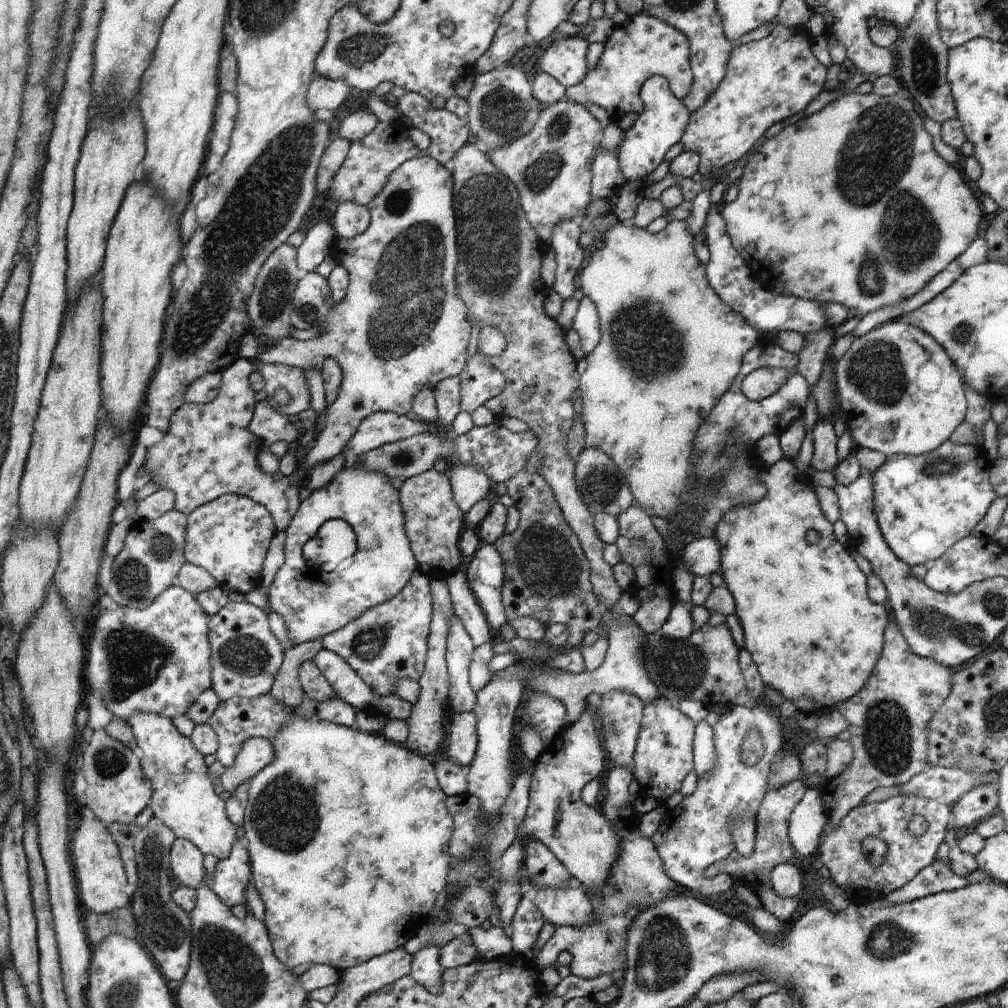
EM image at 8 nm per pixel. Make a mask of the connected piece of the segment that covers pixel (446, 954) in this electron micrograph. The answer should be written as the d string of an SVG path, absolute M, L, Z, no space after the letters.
M467 932L457 937L448 937L446 943L439 947L439 961L444 969L467 965L476 958L479 958L476 947Z

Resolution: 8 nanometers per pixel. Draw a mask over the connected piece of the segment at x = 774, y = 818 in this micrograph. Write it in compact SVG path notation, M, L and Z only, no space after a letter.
M803 778L793 780L788 784L783 784L777 789L767 789L767 793L761 802L760 808L755 814L755 849L752 856L740 857L737 862L730 858L721 860L709 866L708 874L714 876L718 873L730 874L734 880L749 882L754 890L758 893L762 906L773 914L778 920L786 923L798 906L798 902L794 899L783 899L779 897L769 883L769 872L782 863L793 862L796 852L793 849L789 839L789 818L796 805L805 795L807 786Z

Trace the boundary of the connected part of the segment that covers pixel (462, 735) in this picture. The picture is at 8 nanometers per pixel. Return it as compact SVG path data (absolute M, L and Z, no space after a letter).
M473 711L455 713L450 720L447 734L448 760L457 765L469 766L476 756L477 751L477 728L476 715Z

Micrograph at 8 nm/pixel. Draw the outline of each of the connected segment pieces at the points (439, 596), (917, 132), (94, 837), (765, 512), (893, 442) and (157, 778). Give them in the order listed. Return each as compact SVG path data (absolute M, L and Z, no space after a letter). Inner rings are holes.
M431 580L429 585L431 588L433 613L432 622L429 626L427 659L424 672L417 682L420 685L421 693L417 703L412 705L410 716L406 720L409 733L406 742L402 745L423 757L426 754L432 754L438 748L443 737L442 726L444 724L442 724L442 720L444 720L444 708L442 706L449 698L448 691L450 688L450 679L445 661L449 629L447 618L454 613L446 581Z
M852 92L828 103L822 110L809 117L799 116L783 129L763 142L756 154L745 160L742 176L738 180L737 197L722 208L722 218L732 246L742 256L752 277L762 287L767 278L782 284L783 292L807 301L822 301L825 304L840 303L851 314L871 313L885 306L897 305L922 290L932 278L940 274L955 258L958 258L978 237L980 222L984 215L978 200L955 165L944 162L933 147L932 137L924 128L922 113L912 100L902 94L881 97L876 93L867 95Z
M87 814L81 820L71 842L70 858L77 882L81 904L96 914L106 914L131 904L127 889L127 874L121 861L118 845L101 820Z
M782 457L778 462L770 466L760 466L759 473L755 476L767 488L768 494L755 503L746 506L738 505L730 509L715 526L716 534L712 534L719 542L721 552L721 573L725 586L732 593L735 600L736 612L734 616L739 618L745 636L745 649L750 652L754 664L756 664L764 684L770 684L772 688L782 692L784 698L792 700L795 705L802 704L809 712L828 710L832 705L844 702L858 694L872 670L876 661L880 658L883 649L883 634L887 627L889 610L884 605L876 604L867 593L867 576L858 567L854 557L850 556L847 548L838 542L833 531L833 524L824 516L815 495L815 487L806 472L799 472L793 462ZM808 530L816 530L820 536L817 544L808 544L806 534Z
M901 319L884 323L874 330L867 332L865 335L856 337L849 349L835 362L835 386L840 412L845 422L846 431L850 434L851 438L858 446L870 448L870 450L876 450L876 452L882 452L882 454L887 456L895 454L912 456L931 453L952 436L952 432L965 420L965 414L968 410L964 390L965 384L955 362L952 362L948 353L933 336L930 336L917 326L904 324Z
M139 712L128 718L143 754L140 756L145 777L153 788L149 806L153 816L159 818L177 837L188 839L202 854L213 854L220 861L227 859L236 838L236 827L225 811L225 803L219 796L209 775L204 755L196 750L189 737L176 727L177 721L161 714Z

